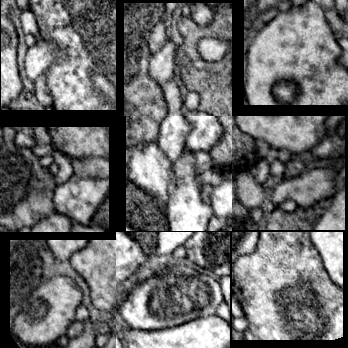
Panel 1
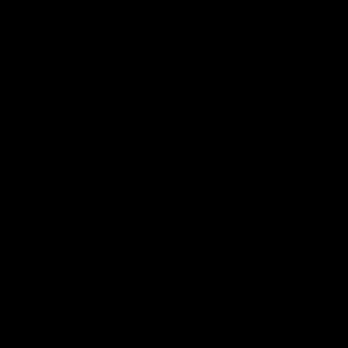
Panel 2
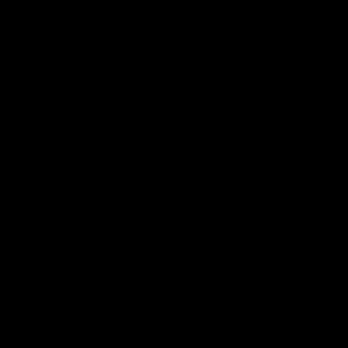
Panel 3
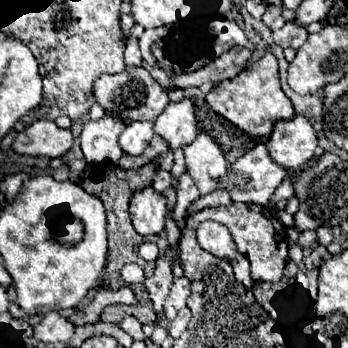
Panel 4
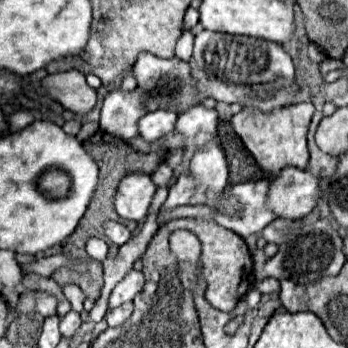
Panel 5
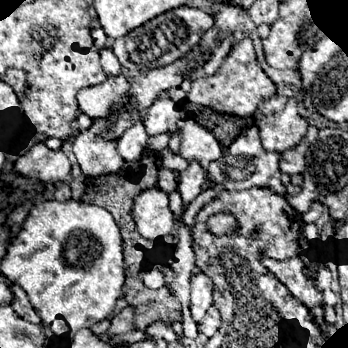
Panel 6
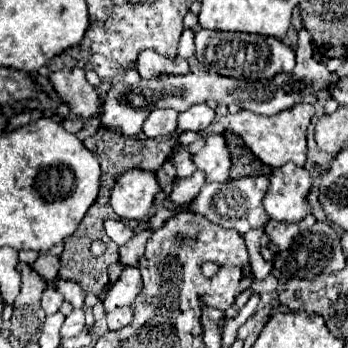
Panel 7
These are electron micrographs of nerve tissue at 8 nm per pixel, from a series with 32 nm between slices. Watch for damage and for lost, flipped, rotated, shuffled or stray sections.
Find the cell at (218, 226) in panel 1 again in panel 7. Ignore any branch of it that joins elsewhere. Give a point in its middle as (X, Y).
(151, 66)

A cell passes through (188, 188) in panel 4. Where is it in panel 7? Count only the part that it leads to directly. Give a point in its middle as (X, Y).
(186, 190)

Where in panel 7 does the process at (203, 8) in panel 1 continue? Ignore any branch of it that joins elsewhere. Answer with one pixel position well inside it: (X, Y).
(73, 293)

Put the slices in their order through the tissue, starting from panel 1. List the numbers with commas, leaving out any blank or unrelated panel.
1, 4, 5, 6, 7

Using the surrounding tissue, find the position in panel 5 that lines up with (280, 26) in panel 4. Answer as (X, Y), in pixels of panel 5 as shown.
(330, 81)

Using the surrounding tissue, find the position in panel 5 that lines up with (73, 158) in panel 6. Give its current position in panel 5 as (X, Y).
(101, 103)

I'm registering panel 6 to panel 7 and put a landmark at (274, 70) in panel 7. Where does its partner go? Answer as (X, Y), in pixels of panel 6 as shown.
(196, 31)

